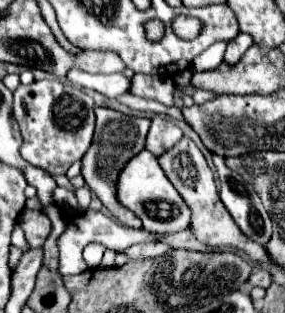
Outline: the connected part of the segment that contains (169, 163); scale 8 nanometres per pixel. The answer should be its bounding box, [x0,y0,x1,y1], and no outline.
[158,137,268,263]

